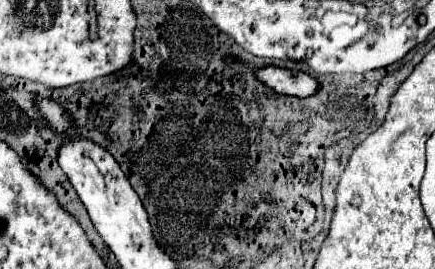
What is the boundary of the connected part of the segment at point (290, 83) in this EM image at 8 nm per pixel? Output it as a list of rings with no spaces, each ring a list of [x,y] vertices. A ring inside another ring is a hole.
[[[264,66],[256,70],[256,78],[260,78],[260,82],[264,82],[264,86],[268,86],[270,90],[276,90],[280,94],[288,94],[288,96],[296,96],[296,98],[308,98],[316,92],[316,80],[310,78],[304,72],[296,72],[296,70],[286,70],[286,68],[278,68],[278,66]]]

